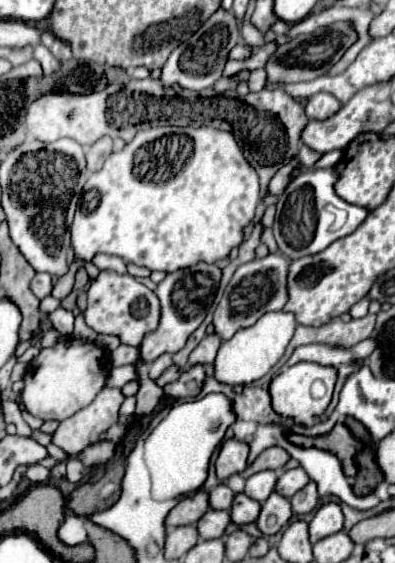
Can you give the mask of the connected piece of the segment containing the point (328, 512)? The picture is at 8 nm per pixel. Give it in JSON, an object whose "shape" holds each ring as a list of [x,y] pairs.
{"shape":[[[338,503],[322,505],[310,521],[310,543],[316,543],[328,535],[342,531],[342,509]]]}

